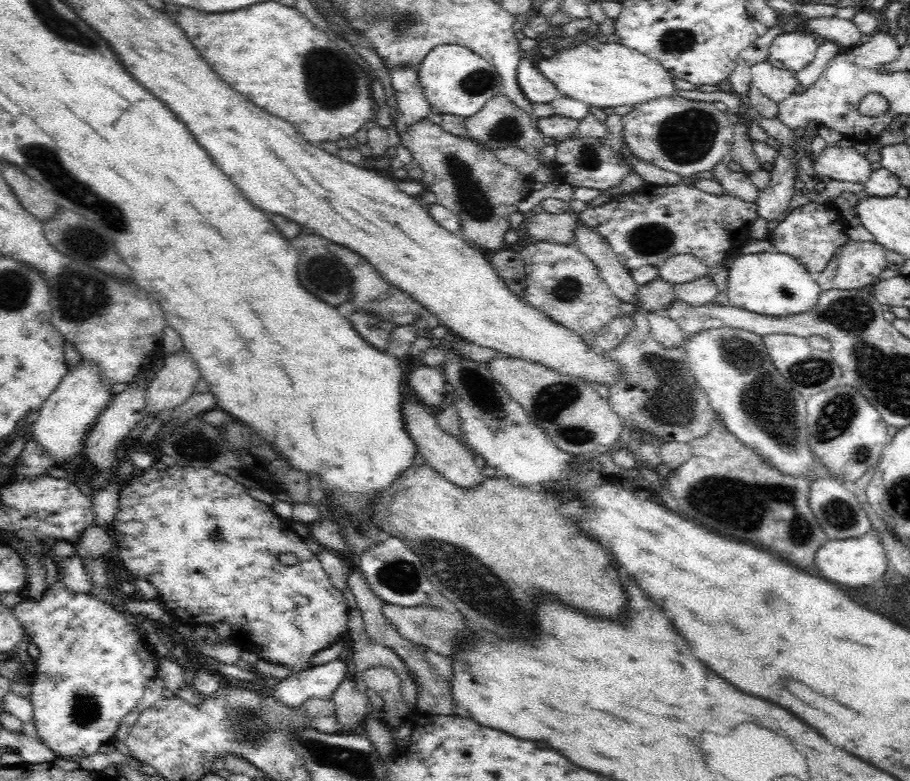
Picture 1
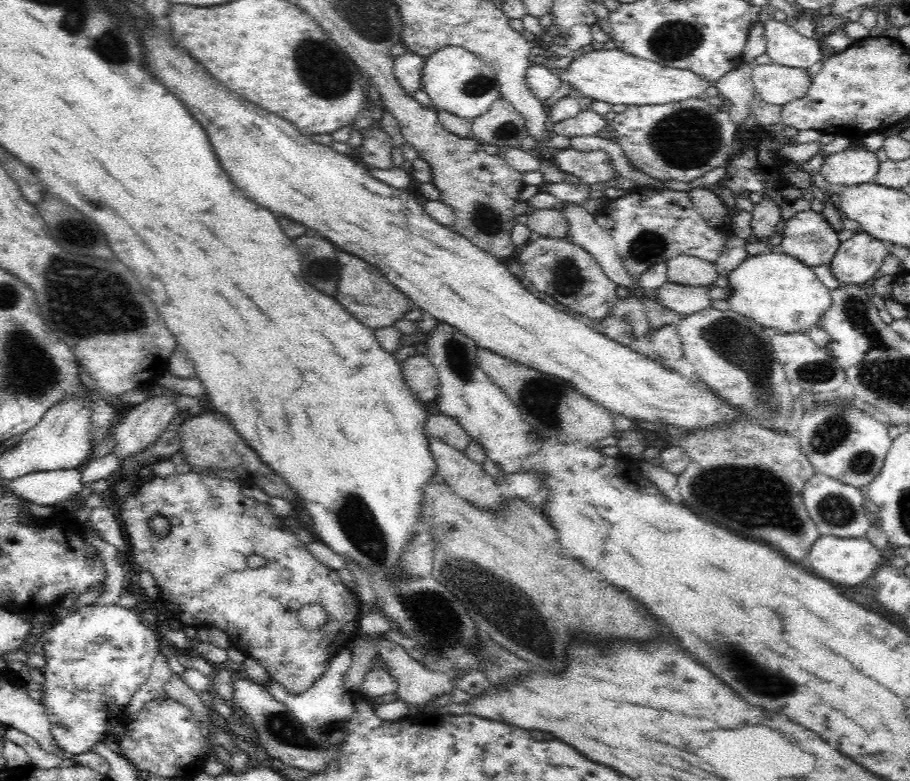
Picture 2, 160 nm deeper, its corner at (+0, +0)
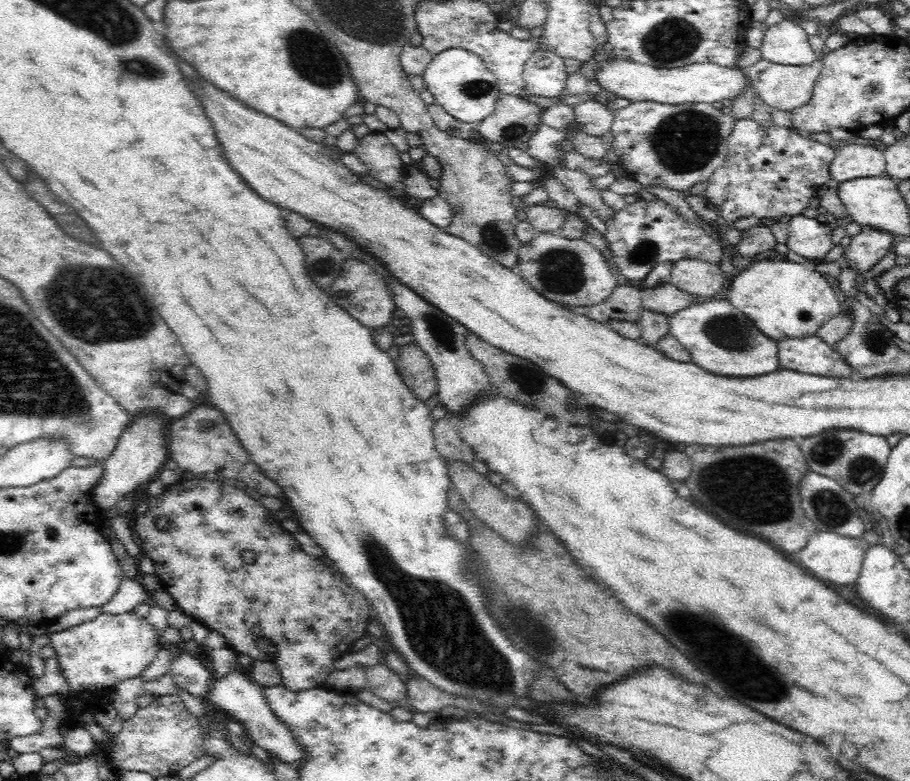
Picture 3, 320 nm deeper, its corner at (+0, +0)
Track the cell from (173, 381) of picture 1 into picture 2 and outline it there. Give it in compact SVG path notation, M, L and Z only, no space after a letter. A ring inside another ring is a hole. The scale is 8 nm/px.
M166 395L149 397L130 407L113 427L112 434L116 440L114 455L122 461L139 452L148 451L156 445L156 440L178 414L180 410Z

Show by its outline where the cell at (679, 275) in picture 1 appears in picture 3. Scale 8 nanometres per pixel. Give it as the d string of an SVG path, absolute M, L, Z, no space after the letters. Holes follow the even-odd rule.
M684 259L673 263L670 284L696 296L713 297L723 288L725 276L718 264Z

